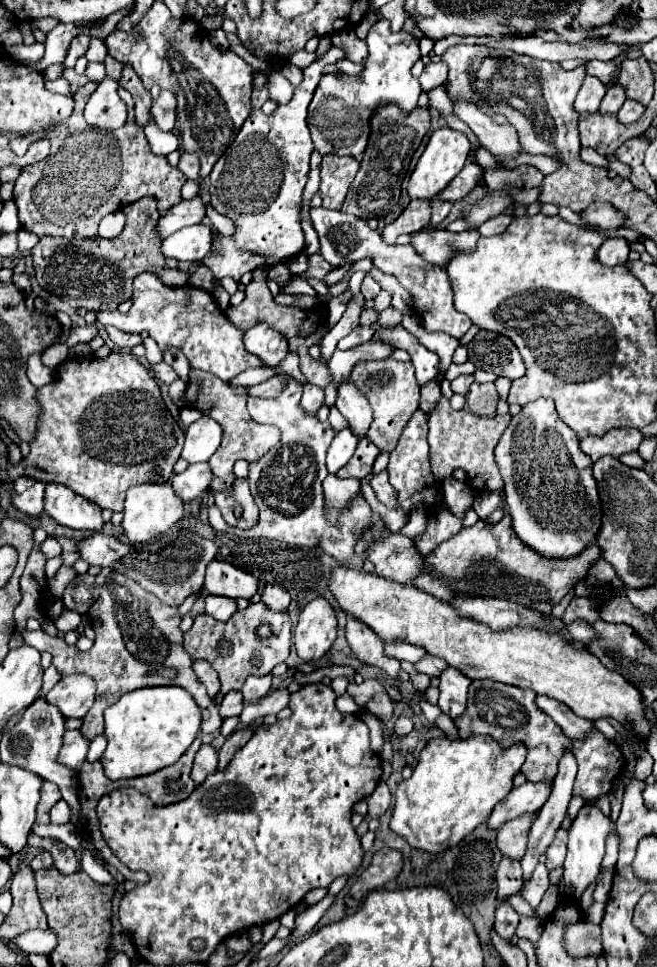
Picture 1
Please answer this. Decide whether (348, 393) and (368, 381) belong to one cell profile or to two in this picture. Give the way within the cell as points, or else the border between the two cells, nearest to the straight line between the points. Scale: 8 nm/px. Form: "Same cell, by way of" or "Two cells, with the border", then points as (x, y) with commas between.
Two cells, with the border (348, 380), (352, 380), (352, 382), (357, 384), (361, 393), (369, 400), (373, 412), (373, 422), (366, 436)

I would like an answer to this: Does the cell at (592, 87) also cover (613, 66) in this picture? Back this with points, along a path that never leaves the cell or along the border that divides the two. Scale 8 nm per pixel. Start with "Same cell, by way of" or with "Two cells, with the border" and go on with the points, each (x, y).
Two cells, with the border (588, 74), (597, 77), (597, 79), (599, 79), (599, 81), (601, 81), (601, 83), (603, 83), (603, 85), (606, 85), (608, 88)

